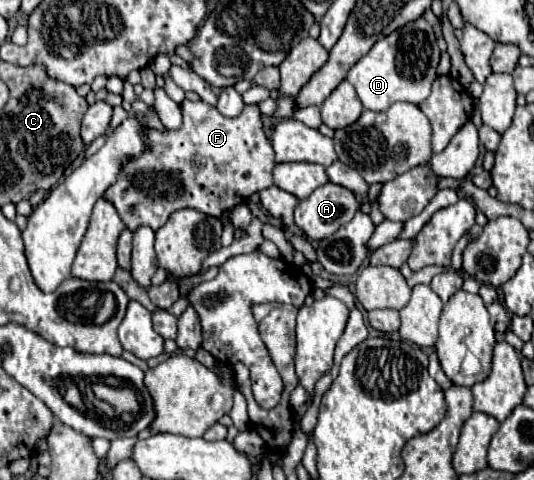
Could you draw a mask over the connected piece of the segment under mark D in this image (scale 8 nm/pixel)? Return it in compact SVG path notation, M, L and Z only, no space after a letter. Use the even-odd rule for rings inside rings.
M418 18L378 40L372 46L372 50L352 66L346 80L356 88L364 108L386 112L390 104L398 100L412 104L420 104L422 100L426 100L430 96L430 86L438 76L436 74L438 60L440 60L440 50L436 44L434 28L426 22L426 18ZM398 50L400 50L400 74L396 68Z

